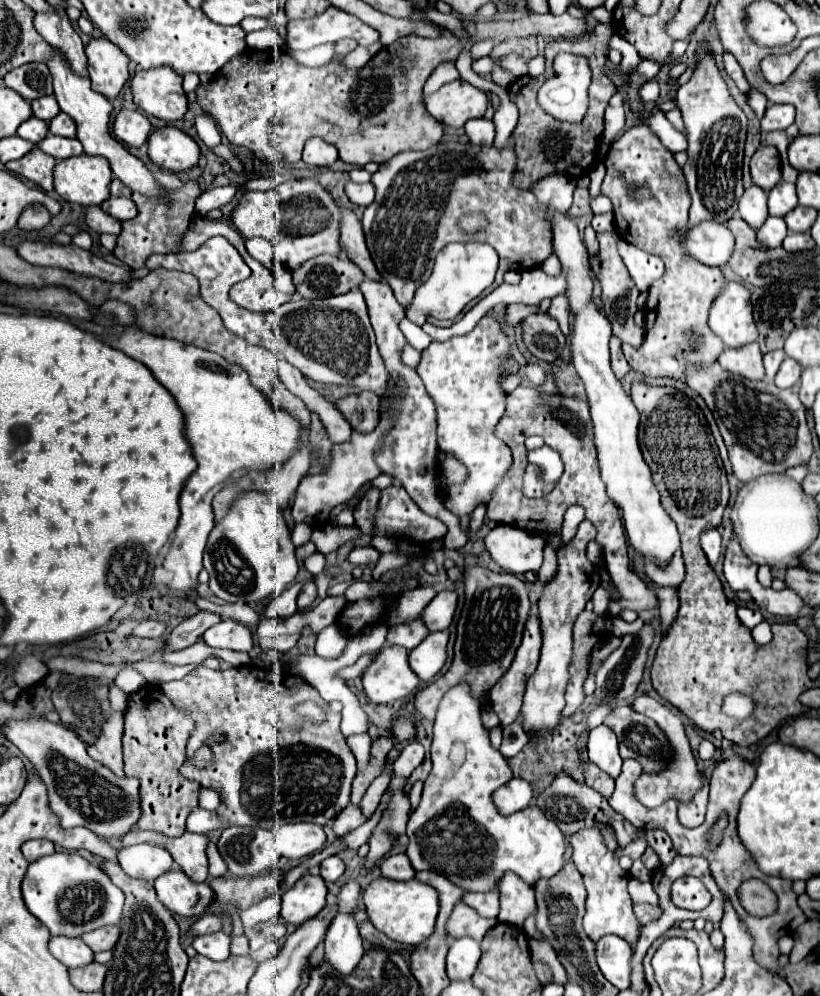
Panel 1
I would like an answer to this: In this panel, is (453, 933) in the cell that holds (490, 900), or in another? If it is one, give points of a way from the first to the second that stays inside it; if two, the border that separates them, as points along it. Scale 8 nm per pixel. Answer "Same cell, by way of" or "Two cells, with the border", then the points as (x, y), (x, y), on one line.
Two cells, with the border (460, 901), (467, 904), (468, 907), (474, 908), (481, 916), (497, 920)

